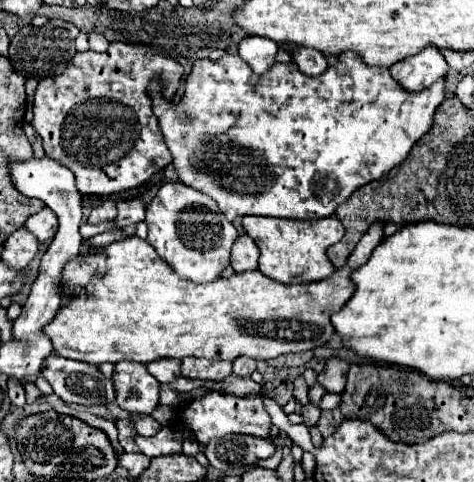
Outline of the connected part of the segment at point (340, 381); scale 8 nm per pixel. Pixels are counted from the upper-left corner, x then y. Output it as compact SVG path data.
M329 358L327 360L327 366L325 370L317 376L317 382L321 386L327 388L327 392L343 392L343 386L347 382L347 370L349 370L349 364L341 358Z

